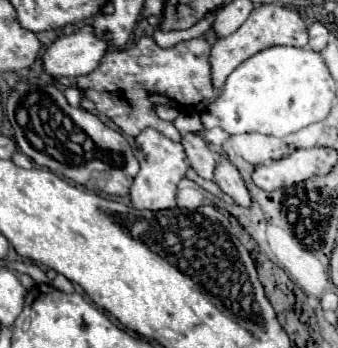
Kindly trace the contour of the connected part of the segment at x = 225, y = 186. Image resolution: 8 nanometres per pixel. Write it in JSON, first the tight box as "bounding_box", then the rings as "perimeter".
{"bounding_box":[215,156,251,206],"perimeter":[[[223,156],[217,158],[215,182],[217,182],[217,186],[219,186],[225,194],[229,194],[237,204],[249,206],[251,196],[249,196],[249,192],[247,192],[247,188],[245,188],[243,178],[239,176],[237,168],[235,168],[227,158],[223,158]]]}

